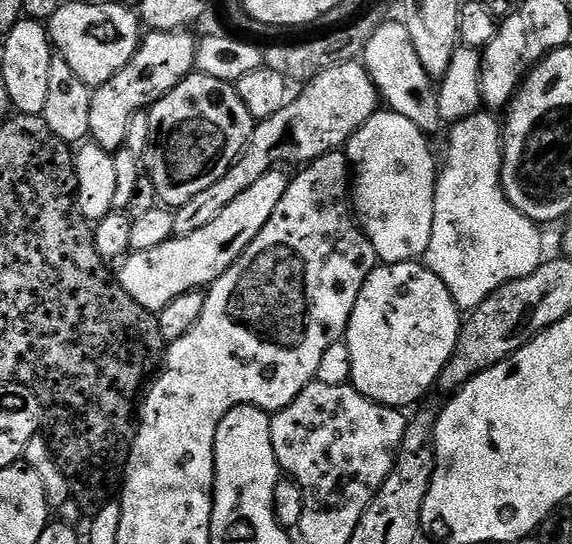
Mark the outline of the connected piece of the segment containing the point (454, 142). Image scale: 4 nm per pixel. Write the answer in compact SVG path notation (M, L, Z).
M459 46L453 53L452 62L449 65L448 72L440 80L438 86L438 116L445 122L458 122L450 130L450 135L446 138L446 163L441 163L438 171L438 183L436 184L436 196L434 197L434 215L432 216L432 240L428 240L428 248L424 255L424 264L432 272L436 272L436 276L440 276L440 280L444 280L444 288L448 288L448 292L452 292L452 300L457 304L458 309L463 312L471 312L478 305L483 304L488 296L496 292L504 284L508 284L512 280L520 280L524 276L530 276L536 272L537 268L544 261L542 254L542 234L539 223L534 222L528 216L520 213L512 203L510 203L510 195L504 189L502 191L502 146L504 147L504 132L502 128L498 128L498 122L493 113L481 112L482 114L474 114L477 109L481 109L482 95L479 92L479 76L482 74L482 58L481 53L470 47Z

